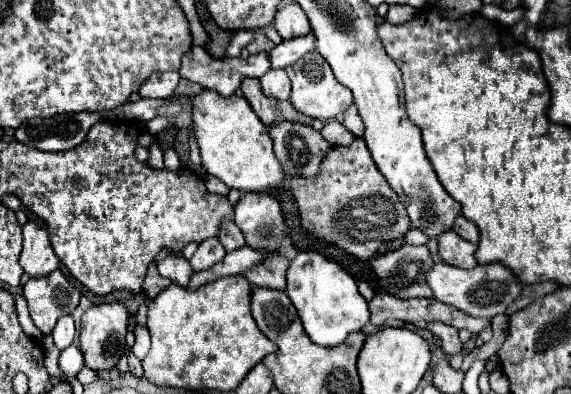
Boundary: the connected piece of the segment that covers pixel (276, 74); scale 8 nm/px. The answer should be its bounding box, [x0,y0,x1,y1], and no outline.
[259,70,289,100]

